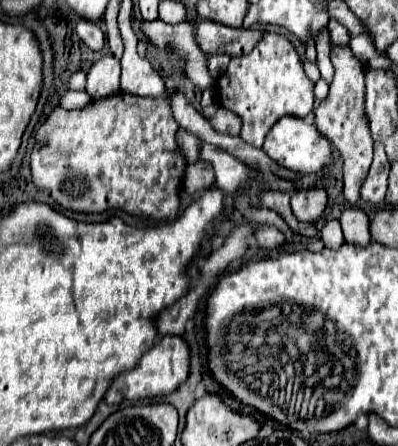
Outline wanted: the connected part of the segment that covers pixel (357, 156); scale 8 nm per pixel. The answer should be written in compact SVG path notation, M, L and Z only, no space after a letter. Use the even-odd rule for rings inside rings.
M333 45L330 51L330 59L334 65L334 79L330 83L328 97L316 105L316 127L318 131L332 141L332 145L342 153L344 159L344 199L350 205L356 205L360 201L360 189L366 179L366 173L372 163L372 133L370 125L366 123L364 113L364 97L366 97L366 85L364 85L364 71L362 61L356 59L349 46Z

